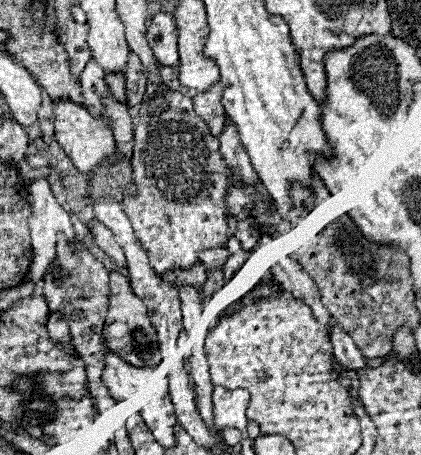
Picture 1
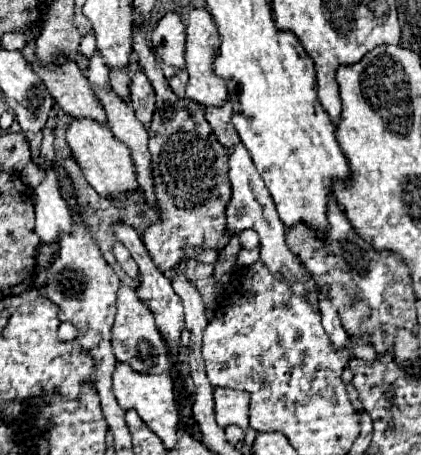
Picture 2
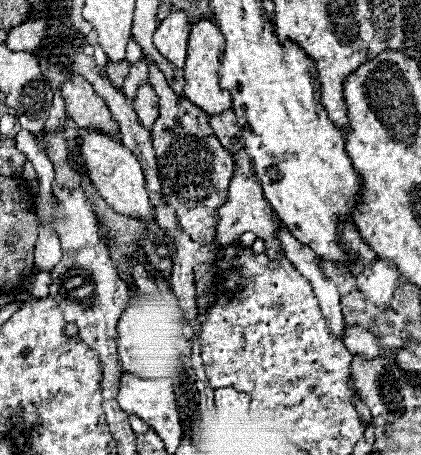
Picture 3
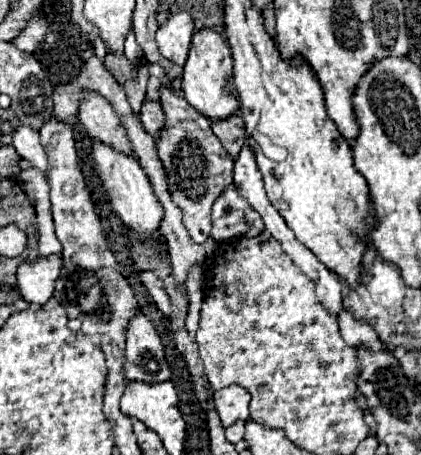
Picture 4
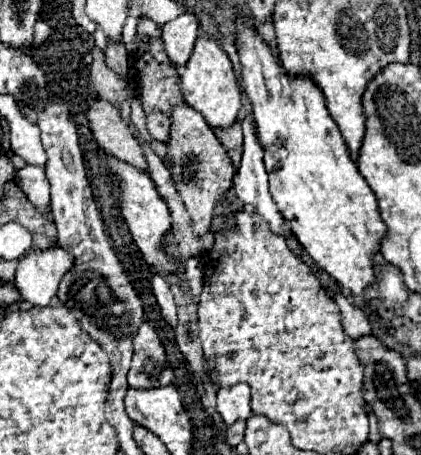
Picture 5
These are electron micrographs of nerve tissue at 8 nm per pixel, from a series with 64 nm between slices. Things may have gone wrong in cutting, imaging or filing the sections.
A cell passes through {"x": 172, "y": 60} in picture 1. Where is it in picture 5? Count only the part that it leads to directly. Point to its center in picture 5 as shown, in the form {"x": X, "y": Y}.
{"x": 179, "y": 36}

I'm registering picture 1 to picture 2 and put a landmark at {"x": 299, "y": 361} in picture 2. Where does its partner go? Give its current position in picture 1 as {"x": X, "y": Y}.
{"x": 303, "y": 365}

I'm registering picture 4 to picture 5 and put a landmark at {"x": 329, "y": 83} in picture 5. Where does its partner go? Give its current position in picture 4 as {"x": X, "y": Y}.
{"x": 329, "y": 83}

